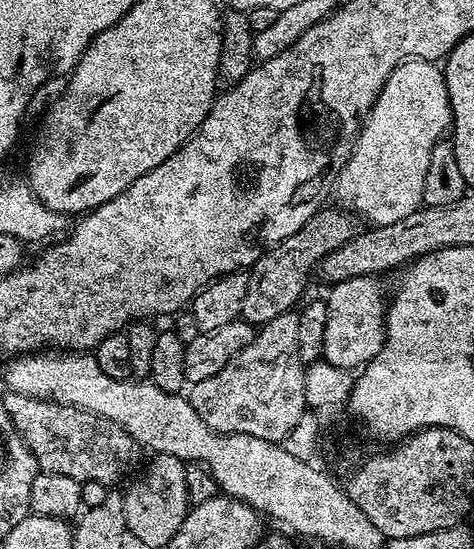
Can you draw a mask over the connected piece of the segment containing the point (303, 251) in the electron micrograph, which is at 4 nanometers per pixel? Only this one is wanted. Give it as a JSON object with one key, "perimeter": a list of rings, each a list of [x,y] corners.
{"perimeter":[[[322,206],[320,211],[309,218],[307,225],[303,225],[303,229],[291,233],[291,237],[276,243],[257,258],[257,262],[248,272],[247,297],[243,297],[241,318],[246,323],[270,323],[275,317],[294,310],[302,302],[301,294],[309,283],[309,274],[312,271],[314,274],[315,269],[320,268],[327,253],[333,253],[335,249],[339,249],[339,245],[351,241],[357,235],[358,216],[340,206],[329,206]]]}

